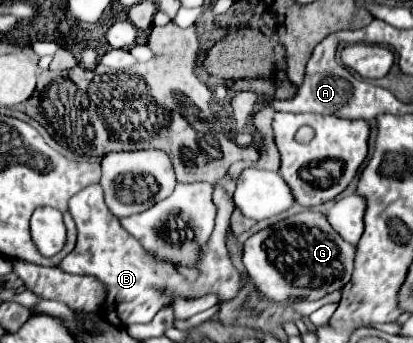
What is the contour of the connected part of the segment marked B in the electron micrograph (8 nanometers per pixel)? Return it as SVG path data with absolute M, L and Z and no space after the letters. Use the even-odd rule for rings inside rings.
M98 184L84 188L76 196L70 198L70 214L76 222L78 228L78 240L76 248L60 262L60 270L68 274L90 274L96 276L104 286L106 286L106 302L102 306L102 316L114 324L114 326L130 326L130 324L148 324L156 316L156 312L170 304L172 294L180 294L184 298L198 298L204 294L218 294L220 302L232 300L232 296L238 294L240 290L240 274L232 266L228 252L226 252L226 228L230 224L230 216L234 212L234 200L226 192L224 186L216 186L214 190L214 202L218 206L218 216L216 216L216 228L210 236L208 246L204 248L196 270L186 268L178 270L170 264L160 264L152 258L152 254L144 252L140 242L124 228L120 228L120 222L112 212L108 210L104 202L104 192ZM158 288L166 288L166 294L160 294Z

